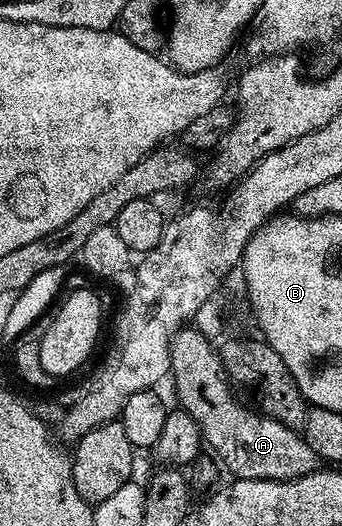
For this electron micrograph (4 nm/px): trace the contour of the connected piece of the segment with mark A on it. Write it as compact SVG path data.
M193 325L179 329L170 343L170 375L178 394L177 406L196 421L205 446L222 458L234 479L284 481L319 470L318 455L312 453L299 432L288 429L288 425L280 421L263 417L253 406L245 407L230 392L231 380L222 366L221 354L214 346Z

